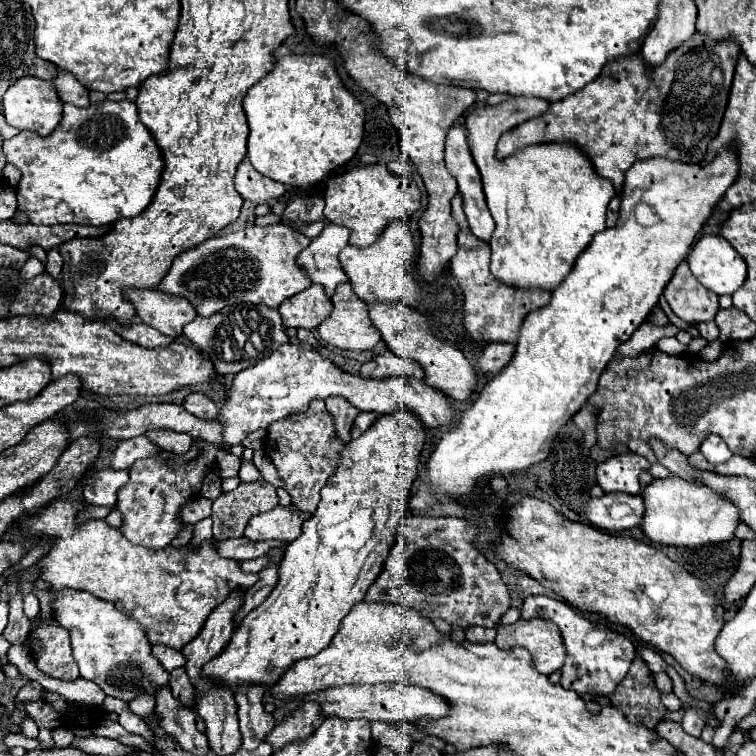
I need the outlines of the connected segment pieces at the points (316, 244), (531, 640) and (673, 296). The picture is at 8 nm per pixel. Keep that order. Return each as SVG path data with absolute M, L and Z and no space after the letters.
M329 222L323 232L315 236L297 258L297 262L307 270L311 282L321 284L327 296L333 296L337 284L349 282L337 258L337 254L347 246L347 242L349 230L345 226Z
M543 618L517 620L509 626L497 626L495 644L501 650L515 646L527 648L533 656L535 668L547 676L559 672L565 662L565 644L561 640L561 632L557 624Z
M681 262L677 266L673 278L665 286L663 296L669 302L671 310L685 322L699 324L713 320L719 310L719 302L717 302L719 296L715 292L709 292L705 286L697 282L687 262Z

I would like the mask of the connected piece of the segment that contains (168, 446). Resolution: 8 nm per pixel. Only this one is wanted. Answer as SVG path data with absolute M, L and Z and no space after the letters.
M147 430L145 436L153 440L153 444L159 444L163 450L171 452L187 452L191 444L191 436L185 432L175 432L175 430Z

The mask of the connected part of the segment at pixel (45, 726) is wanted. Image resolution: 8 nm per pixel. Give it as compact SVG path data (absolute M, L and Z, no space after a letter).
M27 702L25 710L39 726L37 740L41 742L41 748L51 748L53 740L51 740L49 730L61 726L61 714L51 704L41 704L41 702L31 702L31 704Z

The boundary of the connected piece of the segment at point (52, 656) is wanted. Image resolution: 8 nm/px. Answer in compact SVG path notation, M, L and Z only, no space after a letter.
M41 622L37 628L31 630L31 636L37 636L43 642L43 652L35 658L41 672L59 680L79 678L77 664L71 656L69 632L65 632L65 628L61 628L57 622Z

